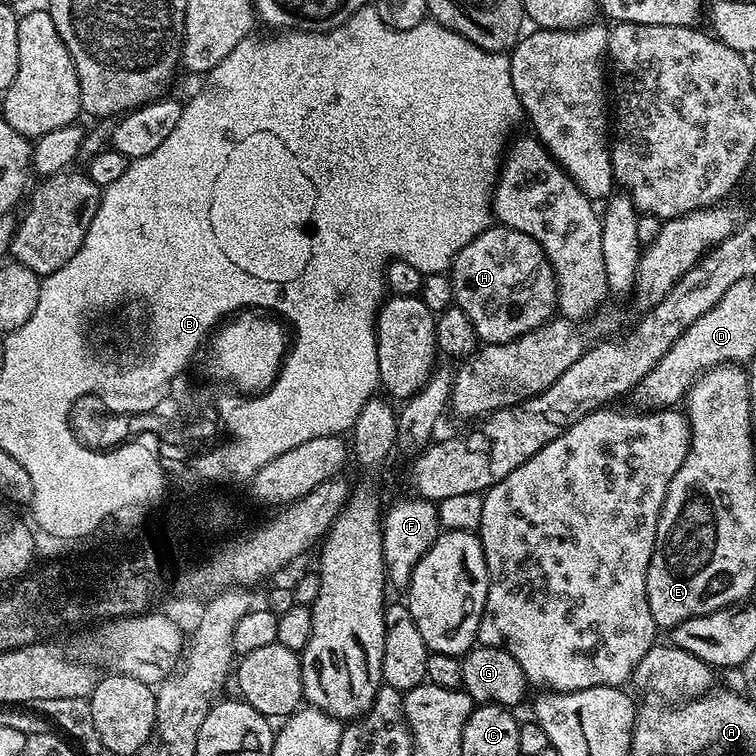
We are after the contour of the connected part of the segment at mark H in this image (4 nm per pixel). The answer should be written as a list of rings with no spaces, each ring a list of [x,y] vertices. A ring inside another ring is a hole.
[[[489,226],[452,259],[452,296],[455,307],[470,318],[484,344],[505,344],[553,319],[556,272],[542,246],[513,228]]]

